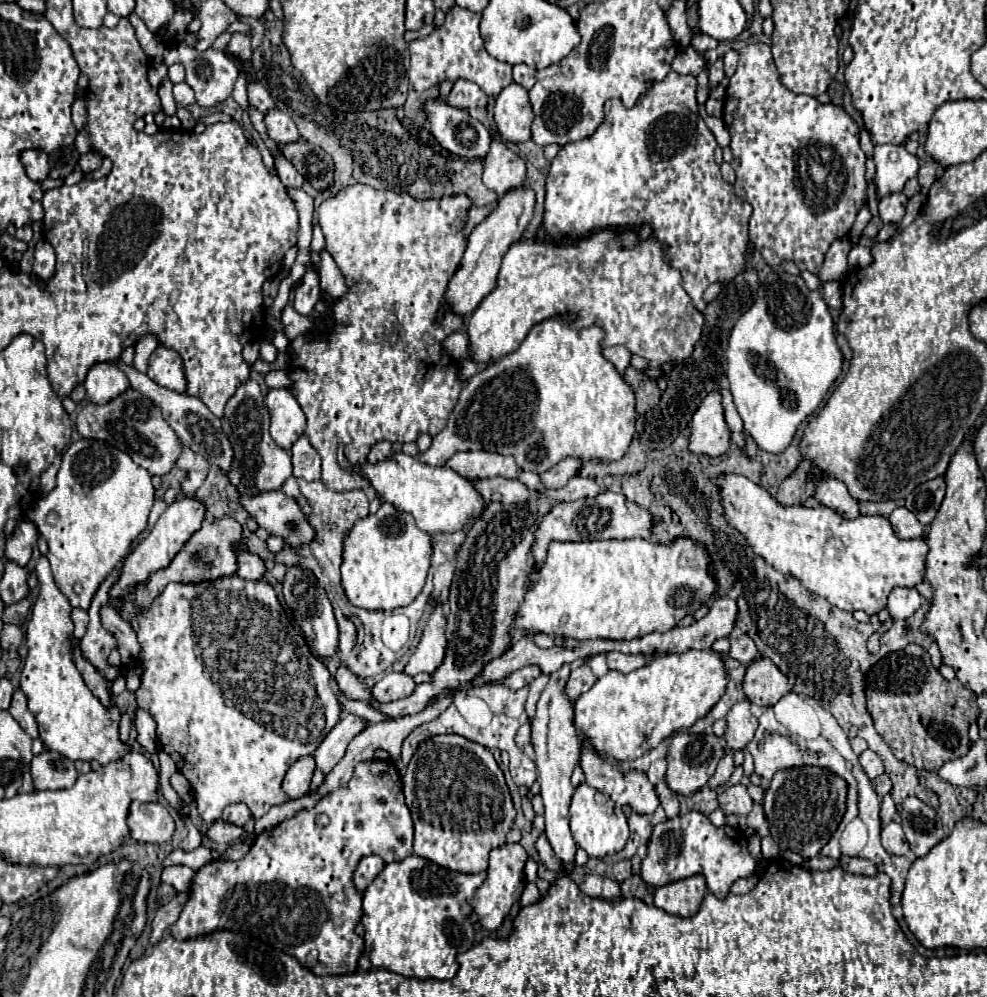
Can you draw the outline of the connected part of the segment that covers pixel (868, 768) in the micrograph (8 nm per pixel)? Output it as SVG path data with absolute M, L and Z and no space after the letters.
M865 750L865 752L859 756L859 762L861 762L861 766L863 766L863 770L867 772L869 778L877 778L877 776L881 776L881 774L885 772L881 758L879 758L873 750Z

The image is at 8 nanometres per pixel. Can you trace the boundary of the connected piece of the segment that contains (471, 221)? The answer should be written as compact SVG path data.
M495 204L483 206L483 208L471 208L471 210L469 210L467 222L465 222L465 228L463 228L463 236L465 236L465 238L471 234L471 230L473 230L479 222L483 222L483 218L493 210L493 206L495 206Z

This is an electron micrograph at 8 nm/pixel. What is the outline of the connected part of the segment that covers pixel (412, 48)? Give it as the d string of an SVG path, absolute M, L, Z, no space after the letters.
M455 6L447 14L445 24L439 30L433 30L427 38L409 44L409 52L411 52L409 78L411 78L411 86L417 92L423 92L443 80L455 82L457 78L465 78L475 82L487 96L497 96L505 86L513 82L511 66L495 60L483 48L483 40L479 36L479 20L481 14Z

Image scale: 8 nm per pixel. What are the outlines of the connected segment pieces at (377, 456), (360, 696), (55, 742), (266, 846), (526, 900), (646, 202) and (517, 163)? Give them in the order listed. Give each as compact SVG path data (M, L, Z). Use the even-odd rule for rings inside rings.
M377 442L371 446L367 460L369 462L381 462L387 460L391 456L391 442Z
M537 498L535 502L523 502L523 504L503 504L503 502L491 502L485 510L485 514L473 524L473 528L467 532L465 542L459 548L457 554L457 568L455 568L455 578L451 584L451 594L449 594L449 606L451 610L447 612L447 654L443 664L431 674L431 684L419 684L415 688L415 692L409 698L403 700L395 700L395 702L375 702L375 698L371 698L371 688L349 670L347 664L341 664L335 672L335 680L339 684L339 690L349 698L349 700L365 700L371 708L379 710L381 714L389 716L389 718L399 718L405 714L417 714L419 710L423 710L431 698L443 694L449 688L457 688L463 686L467 682L471 682L483 668L483 664L487 664L489 660L501 656L509 644L513 642L513 638L509 636L509 626L515 618L515 612L525 596L525 584L527 584L527 572L533 566L533 554L531 554L531 546L535 542L535 530L539 528L543 516L547 514L547 510L553 508L553 502Z
M41 556L37 562L37 582L39 598L31 610L31 620L25 634L29 654L21 672L21 690L25 692L29 710L37 720L39 738L47 750L59 752L69 760L97 760L99 764L109 764L123 758L129 748L127 744L119 742L117 726L121 714L115 706L109 710L101 706L73 664L71 604L55 586L45 556Z
M361 762L345 786L323 796L313 808L301 810L295 818L283 820L279 826L259 834L243 860L211 860L205 864L193 880L191 898L183 906L179 920L171 926L171 934L185 940L227 928L251 934L277 950L295 956L305 968L319 976L355 972L357 958L363 952L363 938L355 934L355 926L361 920L361 892L353 884L353 872L363 856L377 854L385 864L401 862L411 854L411 846L413 820L393 762Z
M529 882L529 884L525 886L525 890L523 890L523 896L521 896L521 906L529 906L529 904L535 904L539 898L541 898L541 894L539 894L537 886L535 886L533 882Z
M669 72L667 78L663 82L655 82L643 96L641 100L637 102L635 108L625 108L621 104L621 100L607 100L605 102L605 120L603 124L597 128L597 132L589 138L583 138L579 142L571 142L571 144L565 144L559 154L553 158L551 162L551 168L549 168L549 174L547 174L547 196L545 196L545 214L543 214L543 228L545 232L553 238L553 240L563 240L565 236L569 236L571 240L577 240L577 238L587 238L591 236L593 232L599 232L599 230L613 230L613 228L639 228L641 224L649 224L651 230L653 230L653 238L657 242L661 242L665 246L665 262L667 266L675 268L681 272L683 276L683 290L689 294L689 298L693 300L695 308L697 310L705 310L705 300L703 300L703 292L709 284L715 284L715 282L729 282L733 280L745 266L745 252L747 252L747 244L749 244L749 218L751 218L751 206L733 196L733 186L727 184L721 176L721 170L719 166L715 164L713 160L713 150L717 146L711 130L705 126L703 118L699 116L699 110L697 110L697 100L695 100L695 90L697 90L697 80L695 76L679 76L675 72Z
M493 128L491 136L491 150L485 158L485 172L483 182L487 188L495 190L499 196L503 196L507 190L517 188L525 182L525 160L517 156L513 150L507 148L507 144L497 136L499 130Z

